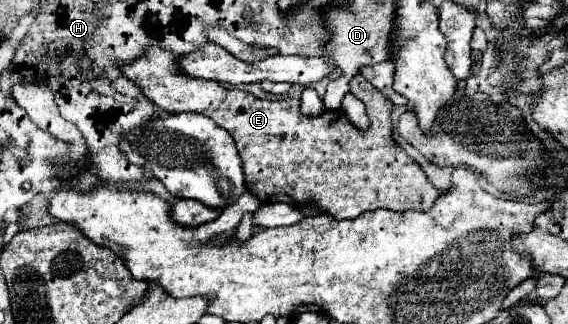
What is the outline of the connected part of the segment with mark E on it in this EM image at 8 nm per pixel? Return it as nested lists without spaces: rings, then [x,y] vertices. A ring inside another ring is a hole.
[[[147,47],[139,59],[119,65],[119,69],[129,81],[133,81],[143,91],[147,99],[151,99],[163,109],[163,115],[191,111],[191,113],[205,115],[213,119],[219,127],[223,127],[237,145],[247,191],[251,191],[263,203],[285,201],[289,205],[305,205],[313,201],[319,205],[323,213],[329,213],[335,219],[355,219],[363,211],[373,211],[379,207],[387,207],[391,211],[409,211],[409,209],[427,211],[435,203],[439,189],[435,189],[425,177],[425,173],[419,169],[419,165],[411,161],[405,155],[405,151],[393,143],[391,139],[393,107],[389,107],[385,99],[381,99],[381,95],[373,91],[373,85],[369,85],[369,95],[361,95],[367,97],[363,101],[367,101],[367,115],[371,119],[371,129],[357,131],[349,123],[343,111],[325,111],[323,115],[317,117],[305,117],[299,111],[297,99],[271,99],[271,101],[257,99],[251,93],[239,89],[227,89],[221,83],[183,77],[175,65],[177,65],[175,53],[161,47]]]

